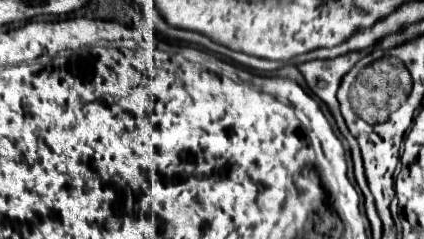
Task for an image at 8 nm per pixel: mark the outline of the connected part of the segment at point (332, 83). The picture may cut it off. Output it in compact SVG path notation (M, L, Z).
M365 49L361 53L351 53L351 55L345 55L345 57L339 57L339 59L329 59L329 61L307 61L307 63L301 63L299 65L299 71L303 73L309 89L321 97L333 117L337 119L337 127L341 131L341 135L349 141L351 145L351 155L353 155L353 163L355 163L355 169L357 169L357 183L359 187L361 185L367 185L367 179L363 175L363 161L361 161L361 151L359 151L359 145L357 145L357 139L349 133L347 125L345 125L345 119L339 111L339 101L337 101L337 89L339 89L339 83L341 79L351 71L351 67L363 59L365 55L369 55L371 51Z

